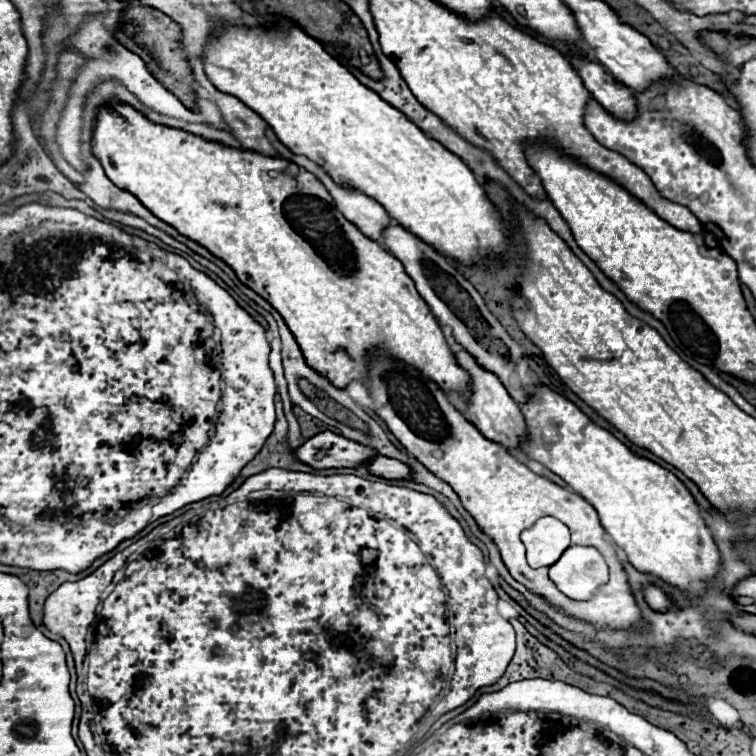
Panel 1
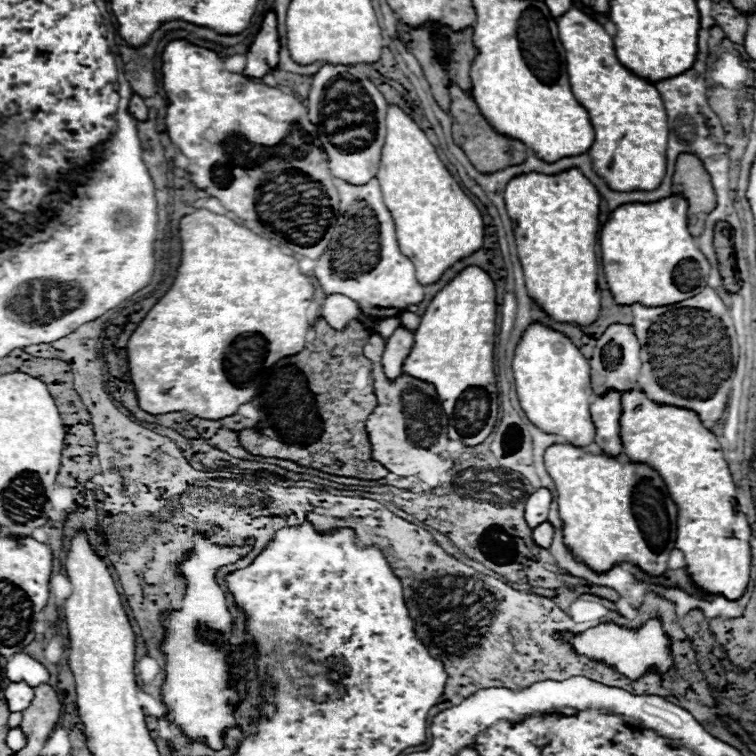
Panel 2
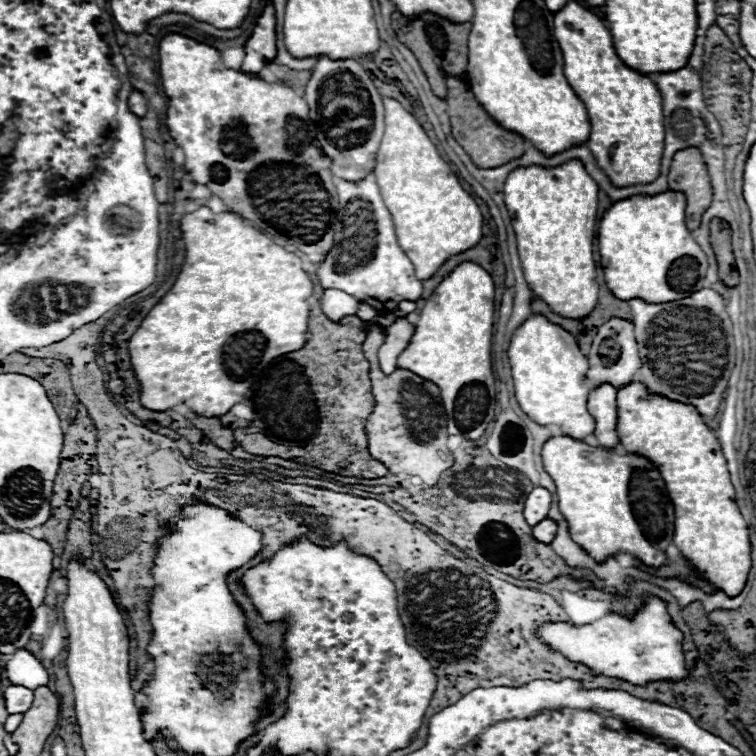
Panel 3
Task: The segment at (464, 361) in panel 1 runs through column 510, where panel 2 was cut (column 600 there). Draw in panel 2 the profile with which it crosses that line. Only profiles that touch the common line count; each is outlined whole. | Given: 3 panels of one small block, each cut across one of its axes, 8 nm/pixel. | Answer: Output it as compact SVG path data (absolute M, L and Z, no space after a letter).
M608 392L590 406L590 414L596 426L596 444L608 456L622 454L622 440L620 440L620 416L622 416L622 402L618 392Z

